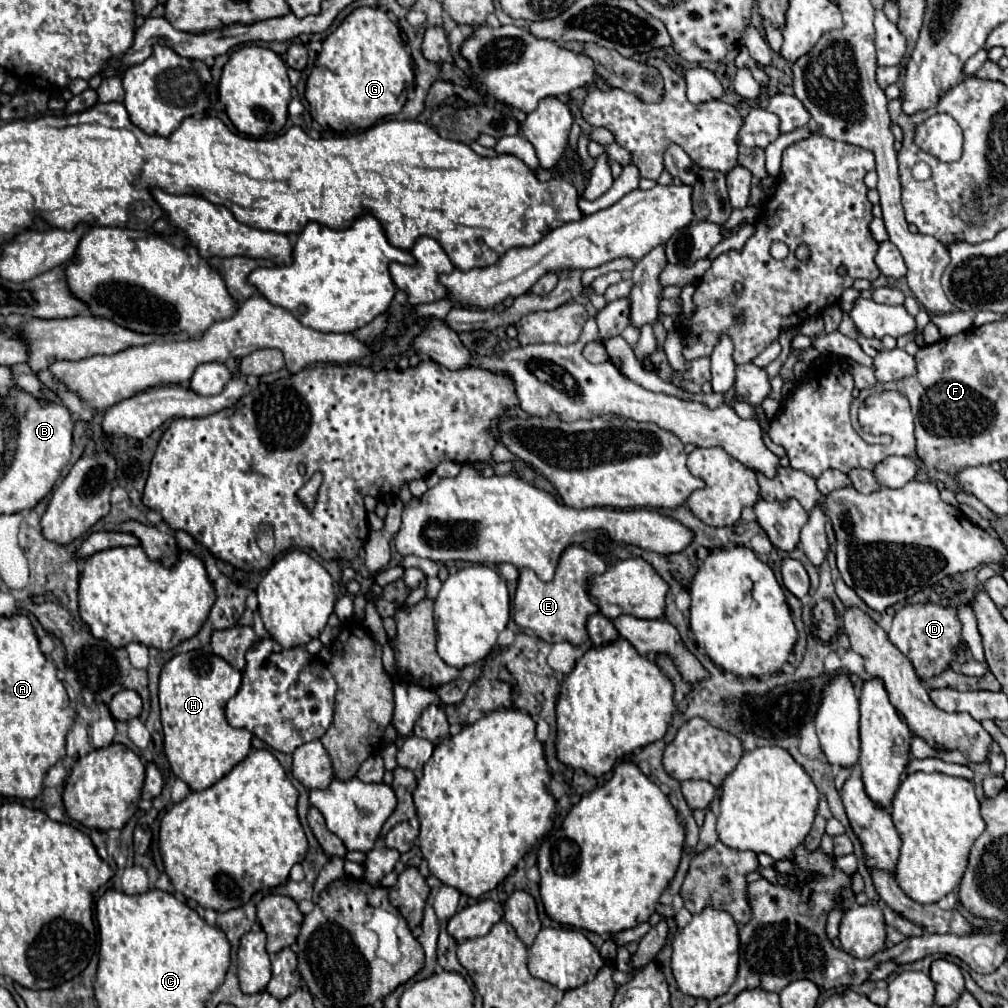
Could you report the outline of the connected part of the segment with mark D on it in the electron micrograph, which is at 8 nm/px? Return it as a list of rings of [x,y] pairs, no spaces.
[[[907,604],[893,616],[893,626],[889,630],[891,642],[913,662],[917,676],[925,682],[935,674],[947,670],[953,662],[965,664],[969,660],[969,648],[963,644],[961,620],[957,616],[957,606],[943,604]]]

